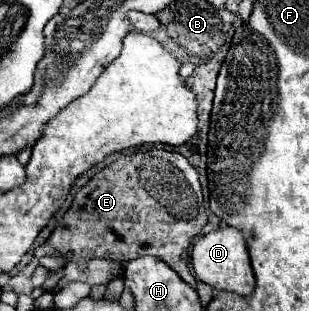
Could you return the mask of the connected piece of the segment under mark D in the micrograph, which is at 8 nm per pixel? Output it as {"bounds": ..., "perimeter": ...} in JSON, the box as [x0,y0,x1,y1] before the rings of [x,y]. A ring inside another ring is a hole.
{"bounds":[191,225,255,295],"perimeter":[[[221,225],[219,229],[203,235],[191,251],[191,265],[203,283],[211,285],[217,291],[233,291],[239,295],[249,295],[255,287],[255,277],[253,277],[253,267],[249,259],[249,249],[243,231],[231,225]]]}

